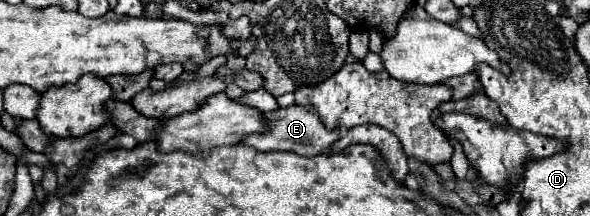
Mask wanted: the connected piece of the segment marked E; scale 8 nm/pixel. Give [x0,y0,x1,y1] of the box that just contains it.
[242,105,340,157]

